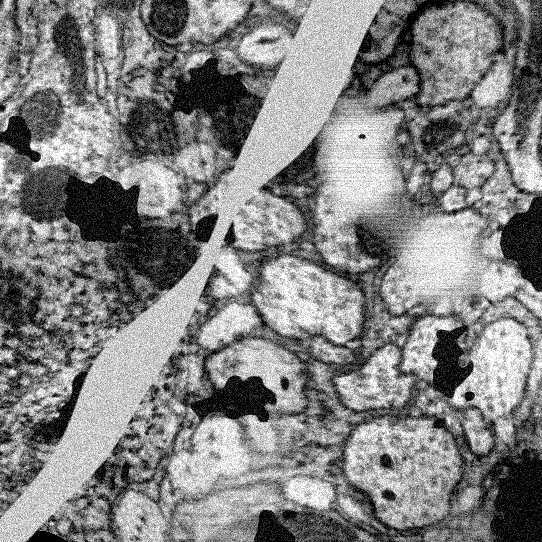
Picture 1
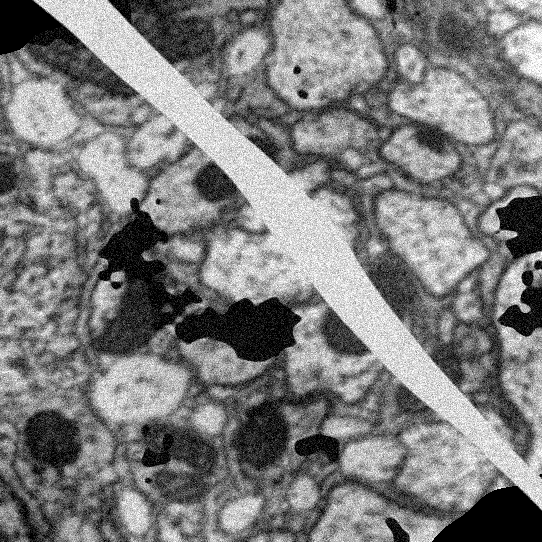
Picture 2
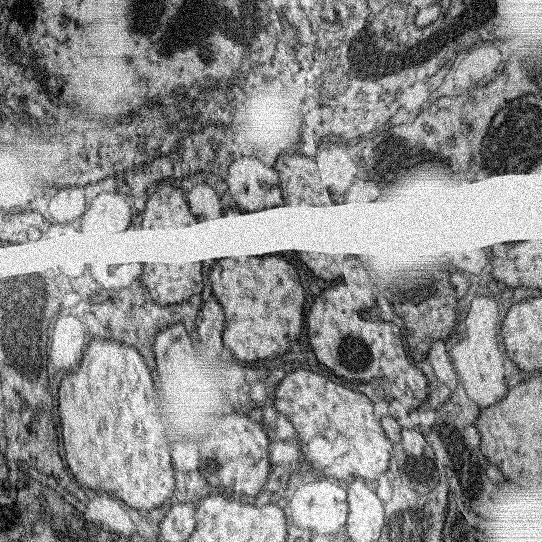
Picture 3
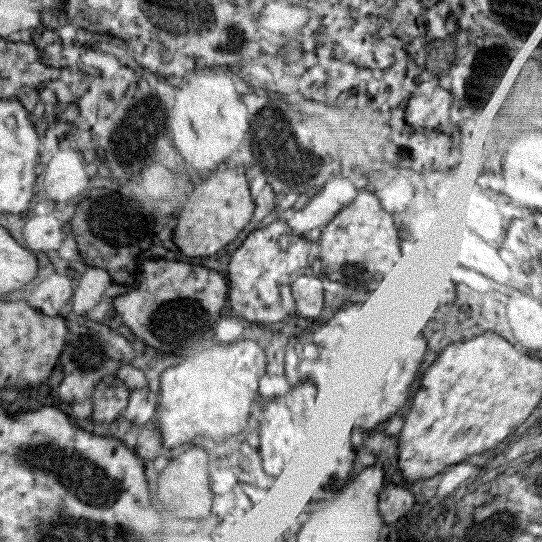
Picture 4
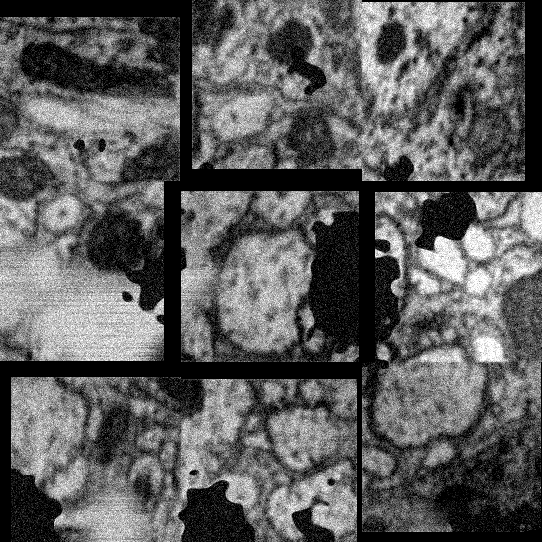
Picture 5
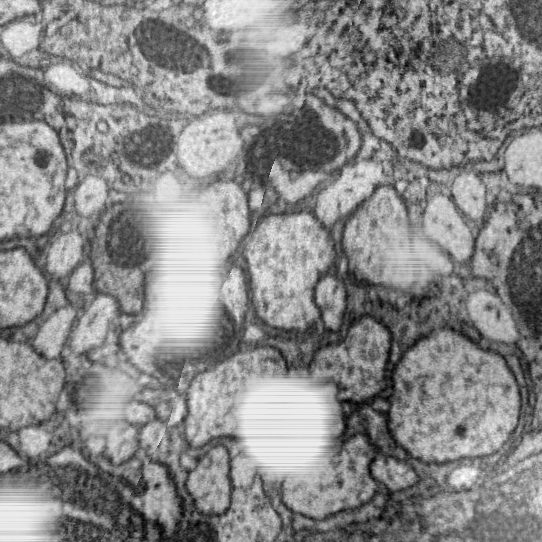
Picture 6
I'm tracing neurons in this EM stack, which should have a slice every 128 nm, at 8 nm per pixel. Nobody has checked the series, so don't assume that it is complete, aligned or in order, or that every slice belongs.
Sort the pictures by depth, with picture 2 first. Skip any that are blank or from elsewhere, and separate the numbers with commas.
2, 4, 6, 1, 5, 3

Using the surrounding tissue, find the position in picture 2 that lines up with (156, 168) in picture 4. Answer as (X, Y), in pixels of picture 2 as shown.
(207, 423)

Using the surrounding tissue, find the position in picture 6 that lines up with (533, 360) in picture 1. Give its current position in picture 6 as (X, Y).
(309, 522)

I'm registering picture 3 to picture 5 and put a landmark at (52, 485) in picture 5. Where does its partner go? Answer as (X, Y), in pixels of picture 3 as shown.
(520, 484)

